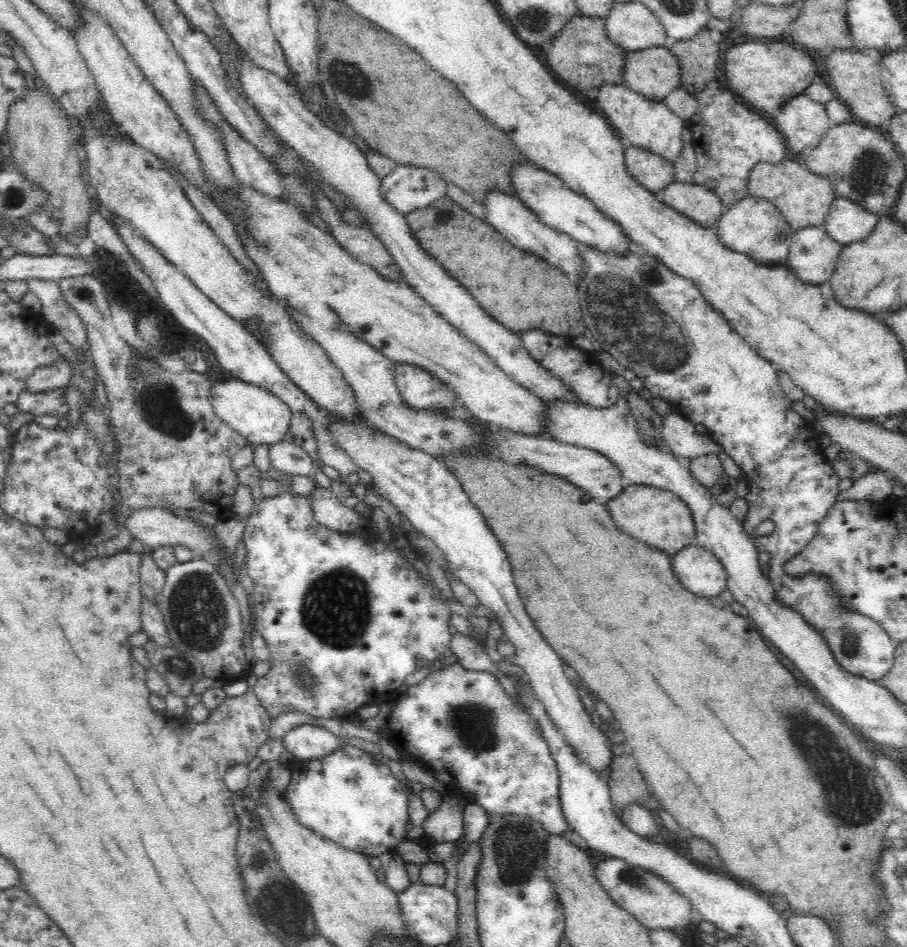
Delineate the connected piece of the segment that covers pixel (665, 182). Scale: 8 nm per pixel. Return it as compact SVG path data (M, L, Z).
M629 146L624 149L626 172L640 185L656 192L674 182L674 162L670 162L647 148Z

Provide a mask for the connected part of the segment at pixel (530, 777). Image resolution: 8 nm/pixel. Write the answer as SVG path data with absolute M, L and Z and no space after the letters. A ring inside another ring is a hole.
M460 663L449 664L442 667L440 670L433 670L425 679L422 679L418 684L408 686L408 690L404 692L404 696L396 702L393 710L387 716L387 723L381 730L383 737L390 741L400 752L404 754L404 760L421 765L430 772L434 779L439 780L444 786L454 783L456 788L468 790L474 793L476 797L475 804L484 808L487 815L504 815L507 813L516 816L529 817L532 820L537 820L544 825L546 831L550 834L562 833L569 829L569 824L562 815L562 803L560 803L560 777L558 777L558 769L556 763L550 754L546 741L536 729L536 725L532 722L531 716L527 711L518 707L518 703L514 698L504 691L504 688L498 683L494 675L490 672L478 672L466 670Z

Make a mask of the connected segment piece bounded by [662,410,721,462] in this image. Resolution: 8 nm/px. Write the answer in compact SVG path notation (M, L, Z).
M675 410L662 416L662 423L662 447L684 462L704 454L718 454L721 450L707 435L698 435L690 419Z

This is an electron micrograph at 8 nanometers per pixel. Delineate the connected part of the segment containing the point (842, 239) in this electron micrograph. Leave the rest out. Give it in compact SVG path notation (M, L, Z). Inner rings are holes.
M836 197L823 223L826 232L838 244L849 245L866 238L877 225L880 215L874 214L849 198Z

